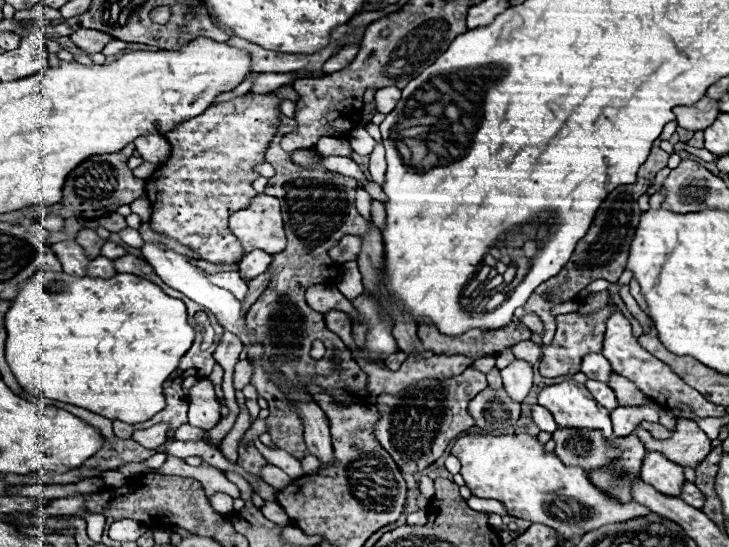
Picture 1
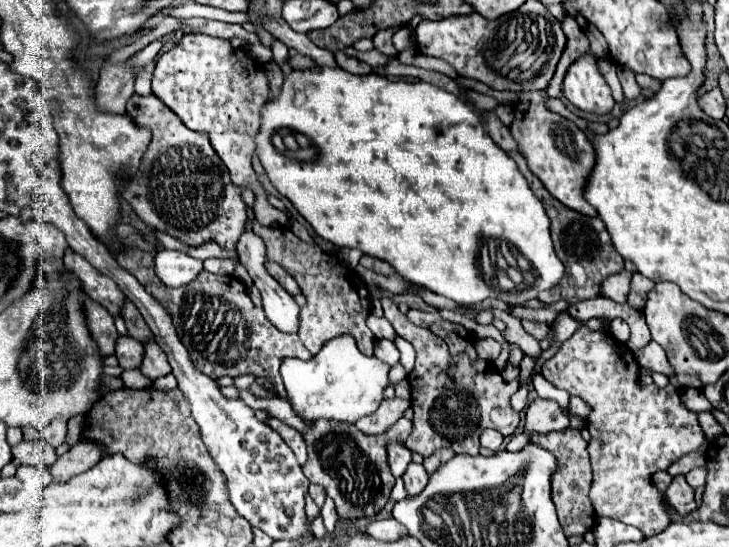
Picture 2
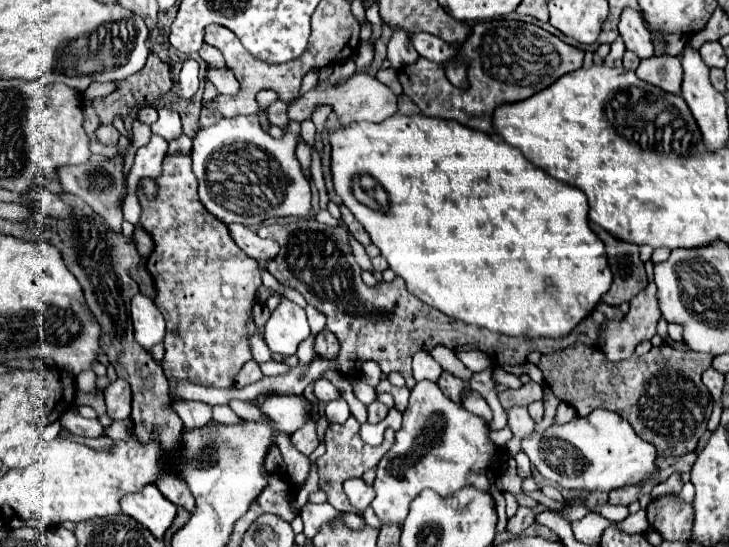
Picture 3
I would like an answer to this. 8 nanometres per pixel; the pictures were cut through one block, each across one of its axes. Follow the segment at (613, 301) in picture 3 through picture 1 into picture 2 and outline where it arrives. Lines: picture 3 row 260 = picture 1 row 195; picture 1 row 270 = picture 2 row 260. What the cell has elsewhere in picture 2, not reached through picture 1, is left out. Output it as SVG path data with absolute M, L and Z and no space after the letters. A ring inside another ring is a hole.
M512 152L510 156L512 156L512 158L516 156L514 160L516 160L520 172L522 172L524 178L528 180L532 192L534 192L536 198L542 202L542 206L544 206L544 210L546 210L546 214L548 214L548 218L550 218L550 234L552 234L552 244L554 244L556 256L562 260L564 266L568 266L568 264L582 264L582 268L586 270L586 276L588 276L588 278L586 278L586 284L584 284L582 288L554 288L554 290L546 290L546 292L538 294L538 300L544 302L544 304L552 304L552 302L558 302L558 300L564 298L564 300L568 300L568 302L572 304L572 302L580 302L580 300L588 300L588 298L598 298L598 286L600 286L600 282L602 282L606 276L624 270L624 258L614 250L614 246L612 246L612 242L610 242L610 234L608 234L604 222L602 222L600 218L590 218L590 216L578 214L578 212L574 212L574 210L566 208L564 204L560 204L560 202L542 186L542 182L530 172L530 168L526 166L526 160L524 160L520 154Z

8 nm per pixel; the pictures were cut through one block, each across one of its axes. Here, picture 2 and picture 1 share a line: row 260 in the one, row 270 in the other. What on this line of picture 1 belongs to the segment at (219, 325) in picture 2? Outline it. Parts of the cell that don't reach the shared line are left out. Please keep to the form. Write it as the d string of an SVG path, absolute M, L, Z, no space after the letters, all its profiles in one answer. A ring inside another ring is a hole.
M132 254L122 256L122 258L114 260L114 266L116 266L116 270L118 270L120 274L136 274L136 276L146 278L146 280L150 280L150 282L154 282L154 284L158 284L158 286L162 288L162 282L160 282L160 278L156 276L156 272L148 266L148 262L144 262L144 260L138 258L138 256L132 256Z

